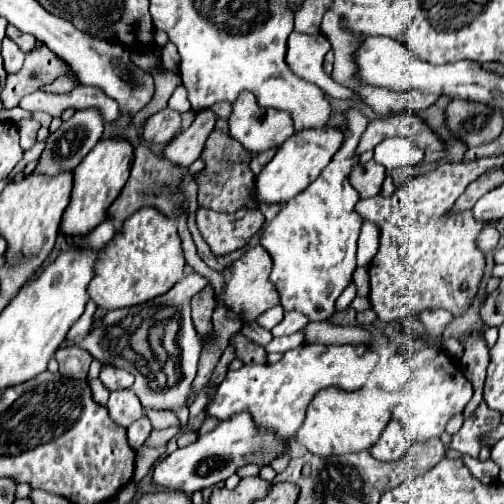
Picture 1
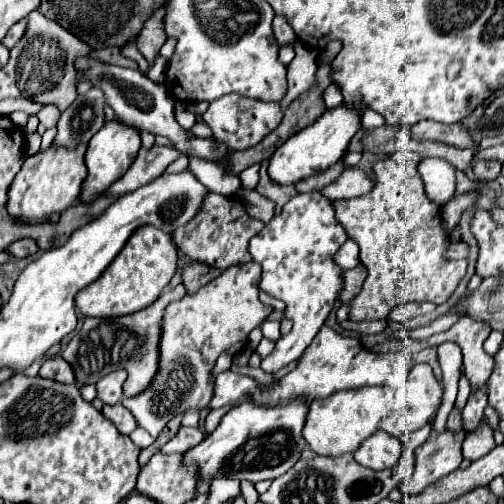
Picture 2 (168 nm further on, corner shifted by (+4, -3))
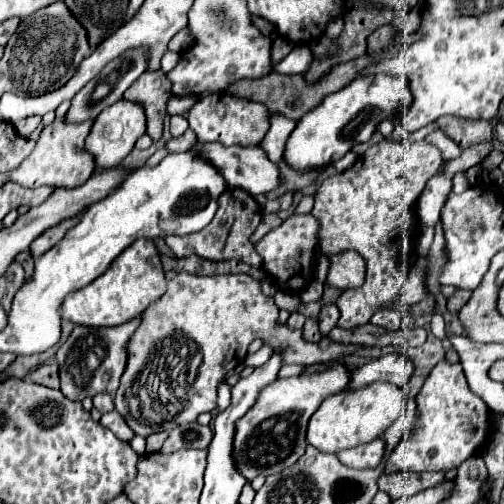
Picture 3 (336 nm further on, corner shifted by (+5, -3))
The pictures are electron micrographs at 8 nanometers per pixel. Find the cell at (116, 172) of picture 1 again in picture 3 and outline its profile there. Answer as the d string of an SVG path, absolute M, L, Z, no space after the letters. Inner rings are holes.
M118 100L116 104L108 106L96 120L94 126L86 138L86 150L94 156L96 166L112 168L118 166L134 148L136 140L146 132L146 114L142 104Z

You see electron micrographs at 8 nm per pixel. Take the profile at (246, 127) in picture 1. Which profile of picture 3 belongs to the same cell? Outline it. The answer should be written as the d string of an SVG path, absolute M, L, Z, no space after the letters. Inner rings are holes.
M210 94L200 98L198 104L188 112L188 122L196 132L198 142L222 142L224 146L258 146L270 130L270 112L260 102L232 94Z

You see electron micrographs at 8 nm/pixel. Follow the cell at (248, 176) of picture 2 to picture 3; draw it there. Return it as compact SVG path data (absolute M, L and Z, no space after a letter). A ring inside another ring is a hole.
M272 114L270 118L270 130L266 134L266 138L262 140L262 150L266 150L266 154L270 154L270 162L280 162L282 160L282 148L290 136L290 132L294 130L296 122L290 118L282 118L282 114Z

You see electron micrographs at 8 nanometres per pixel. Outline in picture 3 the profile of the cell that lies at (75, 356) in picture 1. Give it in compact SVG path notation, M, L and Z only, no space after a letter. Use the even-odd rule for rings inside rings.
M42 364L32 372L32 380L48 386L48 388L58 388L60 386L60 378L58 378L58 366L56 364Z

